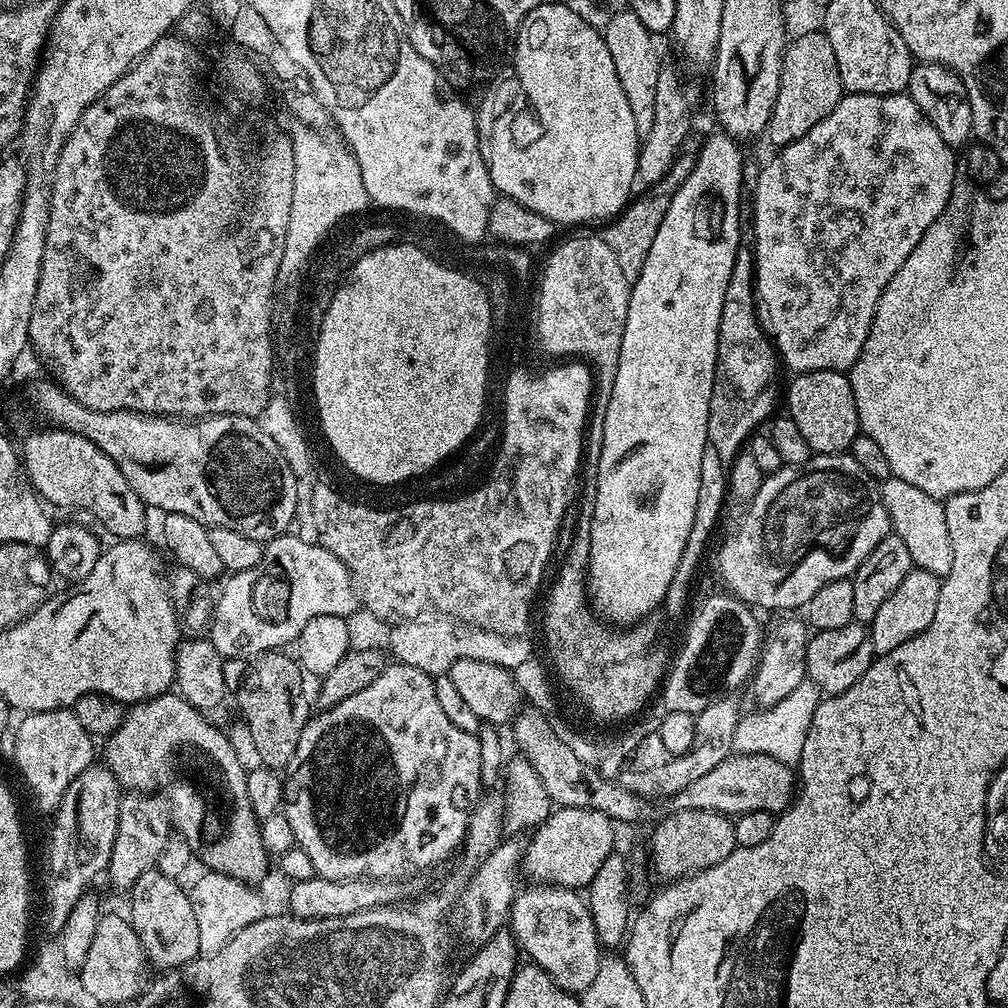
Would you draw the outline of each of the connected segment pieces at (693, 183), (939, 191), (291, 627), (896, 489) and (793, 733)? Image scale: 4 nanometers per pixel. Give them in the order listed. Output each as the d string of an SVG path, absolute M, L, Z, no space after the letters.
M716 130L701 146L696 165L677 186L676 193L668 196L666 214L628 296L618 370L602 426L602 454L594 465L596 501L592 507L587 578L591 607L614 626L631 626L663 605L694 525L702 454L708 445L722 302L726 302L726 286L730 286L730 274L742 247L740 187L744 184L744 156L739 147L723 130Z
M849 92L845 94L798 142L790 142L786 147L775 153L776 157L765 166L756 180L756 193L750 197L754 222L751 231L756 232L754 243L754 263L756 265L756 316L760 319L760 326L764 329L765 336L769 337L786 369L793 368L793 373L817 372L830 370L831 372L847 373L858 362L862 354L862 346L866 346L866 338L870 334L870 326L874 322L874 314L878 310L878 298L886 290L890 278L902 270L902 262L910 258L910 253L918 242L922 242L922 234L946 210L946 202L950 198L952 188L958 183L958 156L955 156L953 145L942 142L942 134L934 130L934 122L918 110L918 106L907 94L895 96L879 96L878 94L862 94Z
M290 535L276 536L265 543L260 561L250 566L250 570L231 573L224 589L221 592L219 589L212 606L210 641L220 657L251 658L262 652L287 649L287 644L289 647L298 638L298 634L302 634L310 618L322 618L322 614L348 618L358 608L358 589L342 561L334 558L334 554L330 554L330 550L318 542Z
M893 475L880 484L880 497L892 523L892 532L902 538L906 550L910 550L913 565L930 570L930 574L941 578L950 574L954 550L950 547L950 529L946 526L943 503L937 497L926 494L926 490L918 490L918 486L910 486L910 482L902 482L902 478Z
M803 680L787 698L771 706L761 707L760 712L741 715L734 730L733 753L766 754L778 758L778 762L789 766L799 765L802 746L806 746L806 734L810 734L810 722L814 722L814 710L818 710L822 693L813 680Z

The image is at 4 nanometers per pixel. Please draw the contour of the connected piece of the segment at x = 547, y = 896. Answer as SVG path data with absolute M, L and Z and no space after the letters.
M536 884L519 893L512 902L510 931L517 945L528 955L527 959L537 964L562 990L583 994L598 975L602 949L588 909L585 897L579 891L559 888L556 884Z

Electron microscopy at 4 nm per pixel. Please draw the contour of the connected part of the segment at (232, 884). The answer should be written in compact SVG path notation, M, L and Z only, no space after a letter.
M201 871L201 876L187 889L190 902L194 906L194 918L198 918L198 942L204 954L217 952L238 930L246 930L254 922L263 920L266 915L264 900L251 884L244 884L220 872Z

